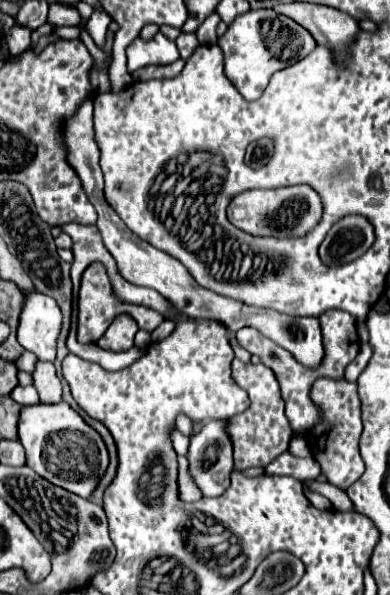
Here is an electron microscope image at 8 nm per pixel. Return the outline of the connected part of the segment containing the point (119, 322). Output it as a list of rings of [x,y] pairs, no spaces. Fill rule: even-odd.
[[[119,315],[109,325],[109,331],[97,341],[99,347],[109,351],[127,351],[133,347],[133,337],[137,333],[137,323],[133,323],[131,315]]]

